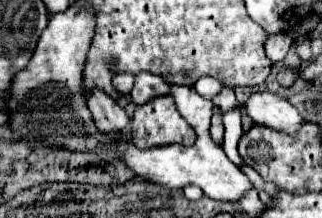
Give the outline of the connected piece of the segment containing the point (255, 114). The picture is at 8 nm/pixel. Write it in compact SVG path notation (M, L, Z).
M257 92L245 102L245 114L253 120L253 124L267 126L279 132L299 132L303 118L297 108L287 100L271 92Z

